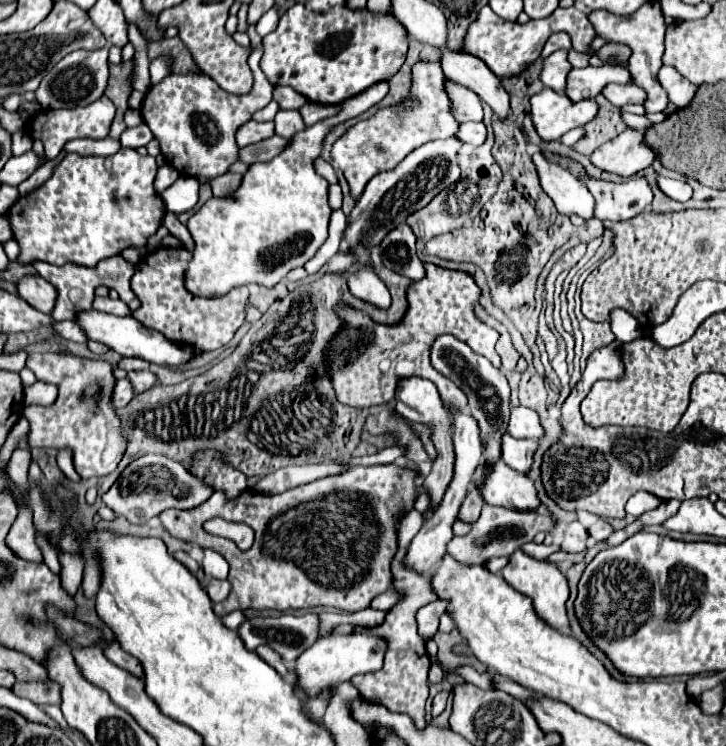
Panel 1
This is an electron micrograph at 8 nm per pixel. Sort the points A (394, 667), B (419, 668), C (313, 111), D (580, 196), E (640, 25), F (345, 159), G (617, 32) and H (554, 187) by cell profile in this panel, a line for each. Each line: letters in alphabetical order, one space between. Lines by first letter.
A B
C
D H
E G
F

